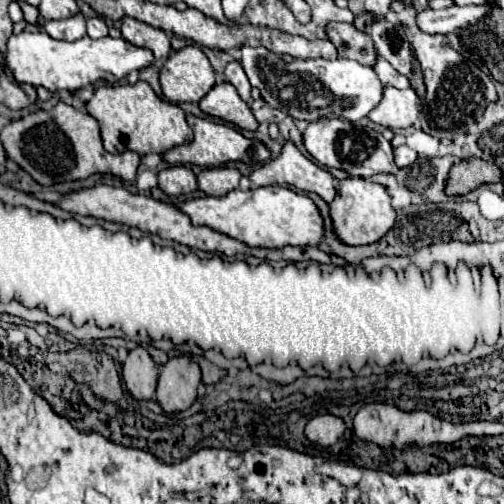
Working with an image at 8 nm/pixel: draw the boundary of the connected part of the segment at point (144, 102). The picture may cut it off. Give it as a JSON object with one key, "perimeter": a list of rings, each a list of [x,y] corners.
{"perimeter":[[[148,82],[136,84],[100,84],[86,104],[86,112],[94,116],[100,124],[100,134],[104,148],[112,154],[134,150],[142,154],[162,154],[178,144],[192,140],[192,128],[186,124],[184,110],[168,100],[156,96]]]}

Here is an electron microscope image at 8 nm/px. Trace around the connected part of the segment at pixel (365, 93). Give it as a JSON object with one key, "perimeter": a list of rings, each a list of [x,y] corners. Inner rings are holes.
{"perimeter":[[[242,46],[240,48],[240,64],[254,88],[260,90],[262,98],[276,110],[286,112],[298,120],[318,120],[324,116],[338,116],[350,122],[356,122],[380,102],[382,98],[382,82],[370,66],[362,66],[354,60],[294,60],[286,64],[280,56],[270,50],[258,46]]]}

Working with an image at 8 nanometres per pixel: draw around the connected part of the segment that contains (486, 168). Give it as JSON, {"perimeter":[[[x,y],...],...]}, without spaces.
{"perimeter":[[[468,158],[468,160],[460,160],[450,168],[444,192],[448,196],[462,196],[482,184],[500,182],[500,178],[502,172],[496,164],[484,162],[480,158]]]}

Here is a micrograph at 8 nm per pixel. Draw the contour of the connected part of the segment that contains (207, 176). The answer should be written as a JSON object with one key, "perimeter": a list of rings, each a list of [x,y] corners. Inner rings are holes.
{"perimeter":[[[206,168],[198,174],[198,188],[208,196],[224,196],[226,192],[238,188],[240,178],[242,174],[236,168]]]}

